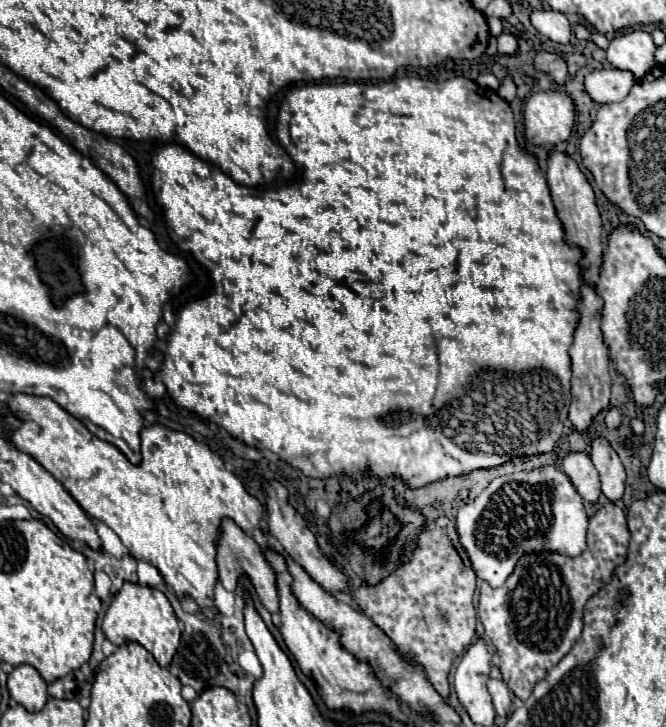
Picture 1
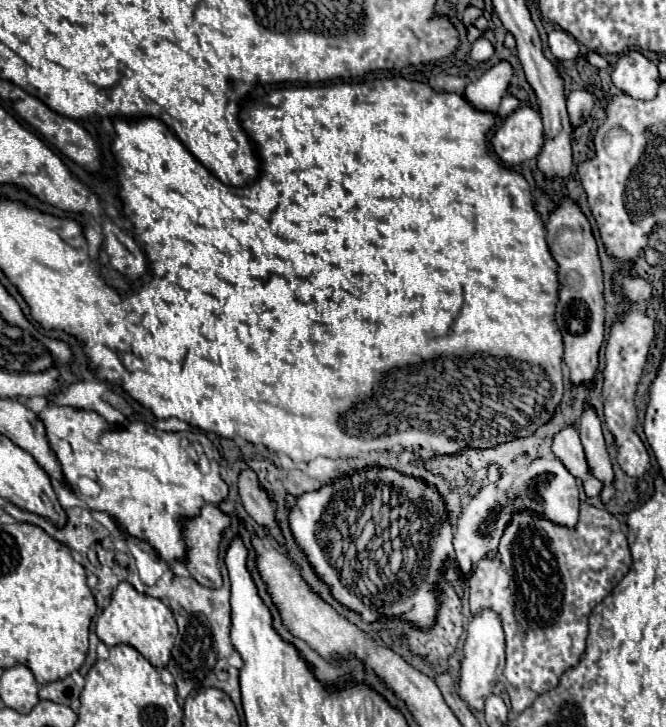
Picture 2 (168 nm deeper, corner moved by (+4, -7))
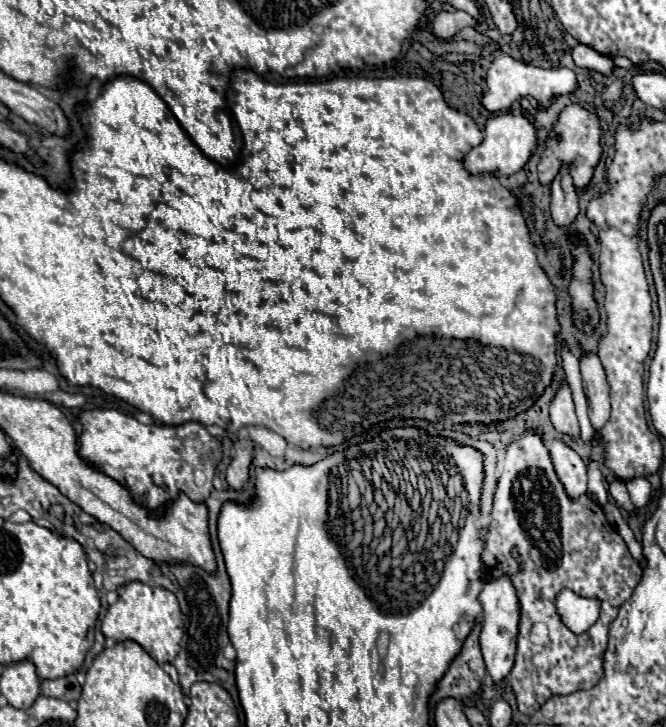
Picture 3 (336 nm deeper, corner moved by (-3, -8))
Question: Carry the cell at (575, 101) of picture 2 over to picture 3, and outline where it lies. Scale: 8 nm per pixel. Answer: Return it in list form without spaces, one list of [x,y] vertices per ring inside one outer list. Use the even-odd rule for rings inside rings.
[[[568,104],[558,120],[552,124],[550,132],[548,132],[548,144],[540,156],[540,162],[538,162],[538,180],[542,186],[550,186],[552,180],[556,178],[556,174],[560,172],[562,166],[566,166],[570,170],[570,176],[572,176],[572,182],[576,186],[576,190],[588,190],[590,188],[590,182],[592,182],[592,176],[594,176],[594,170],[600,162],[600,156],[602,156],[602,146],[600,146],[600,120],[594,112],[586,110],[584,106],[580,104]]]

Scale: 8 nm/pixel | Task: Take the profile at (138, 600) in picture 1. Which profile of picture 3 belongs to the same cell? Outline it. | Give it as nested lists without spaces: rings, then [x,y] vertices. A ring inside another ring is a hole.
[[[128,582],[118,600],[108,608],[102,620],[102,632],[108,638],[138,642],[158,664],[174,662],[180,652],[182,612],[176,596],[166,588],[154,588],[144,582]]]

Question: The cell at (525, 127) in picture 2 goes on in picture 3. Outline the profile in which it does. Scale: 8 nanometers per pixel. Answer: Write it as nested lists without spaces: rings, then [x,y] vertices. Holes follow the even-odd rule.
[[[520,114],[490,116],[484,124],[482,134],[484,134],[484,140],[464,156],[464,168],[470,174],[492,172],[494,176],[512,176],[518,170],[522,170],[522,166],[530,160],[532,150],[536,148],[536,128]]]

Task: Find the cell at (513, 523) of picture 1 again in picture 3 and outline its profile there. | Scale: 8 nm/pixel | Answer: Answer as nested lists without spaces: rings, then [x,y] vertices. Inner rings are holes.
[[[554,438],[548,442],[550,448],[550,456],[556,468],[556,474],[560,478],[560,482],[564,484],[566,492],[570,498],[578,498],[582,494],[586,494],[586,464],[584,460],[560,438]]]

